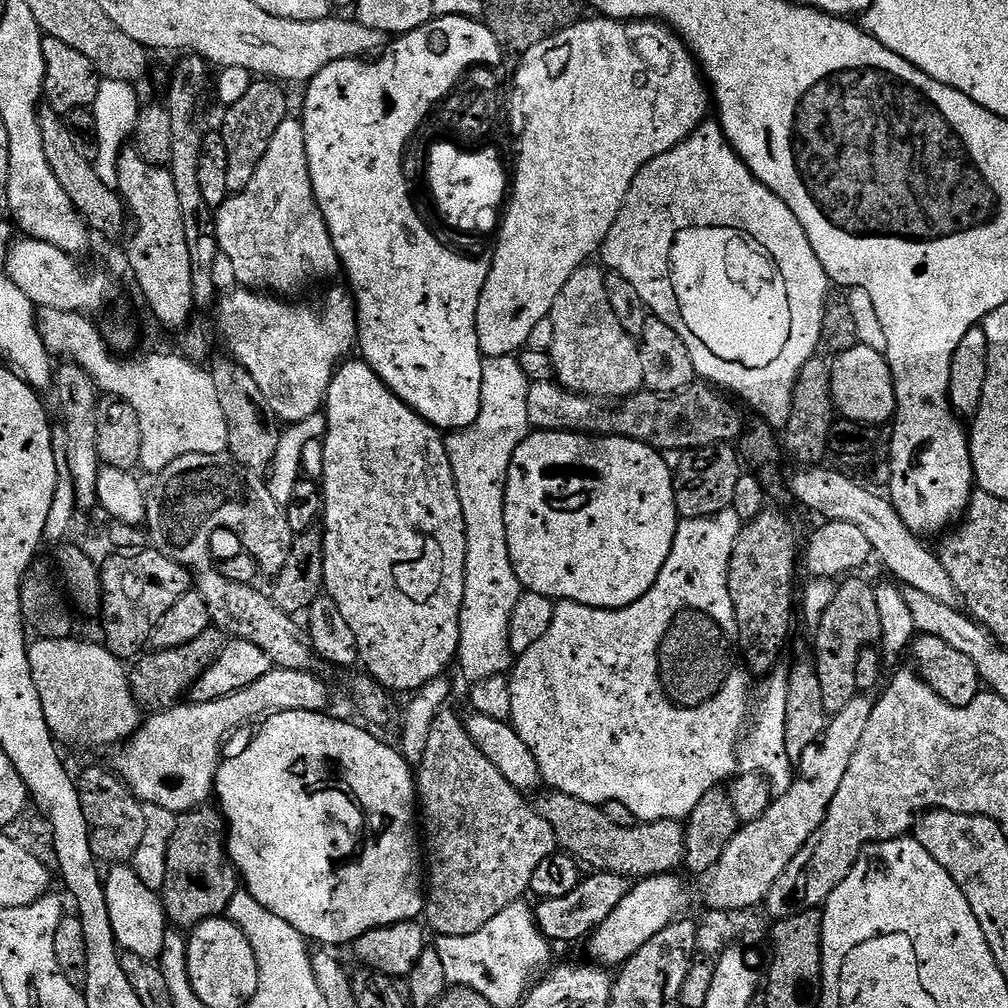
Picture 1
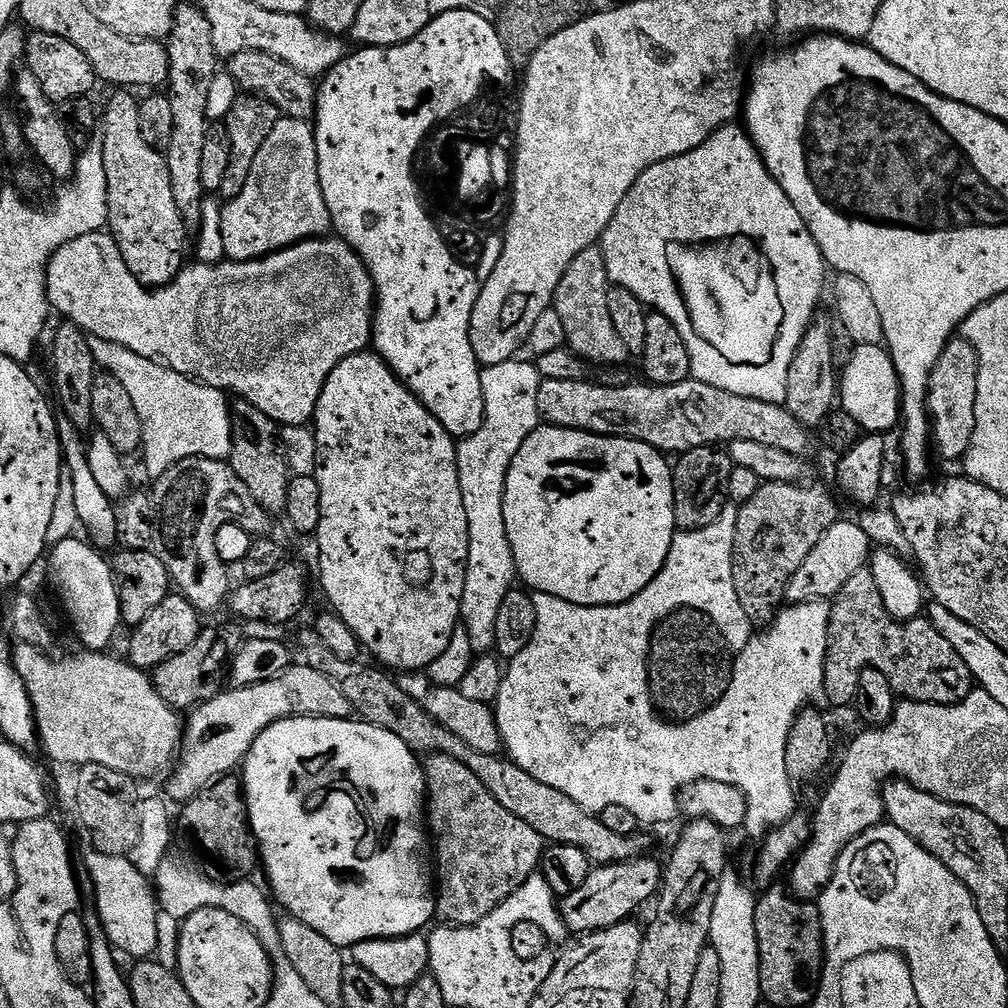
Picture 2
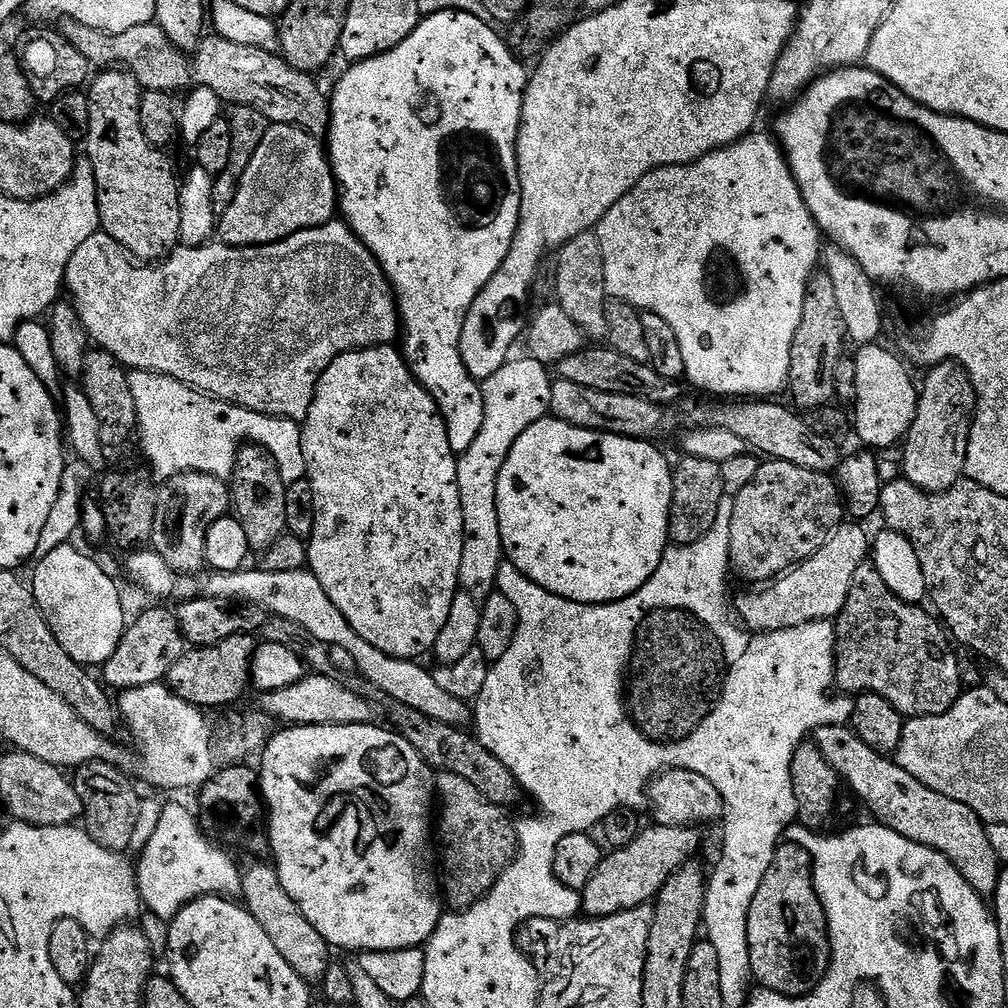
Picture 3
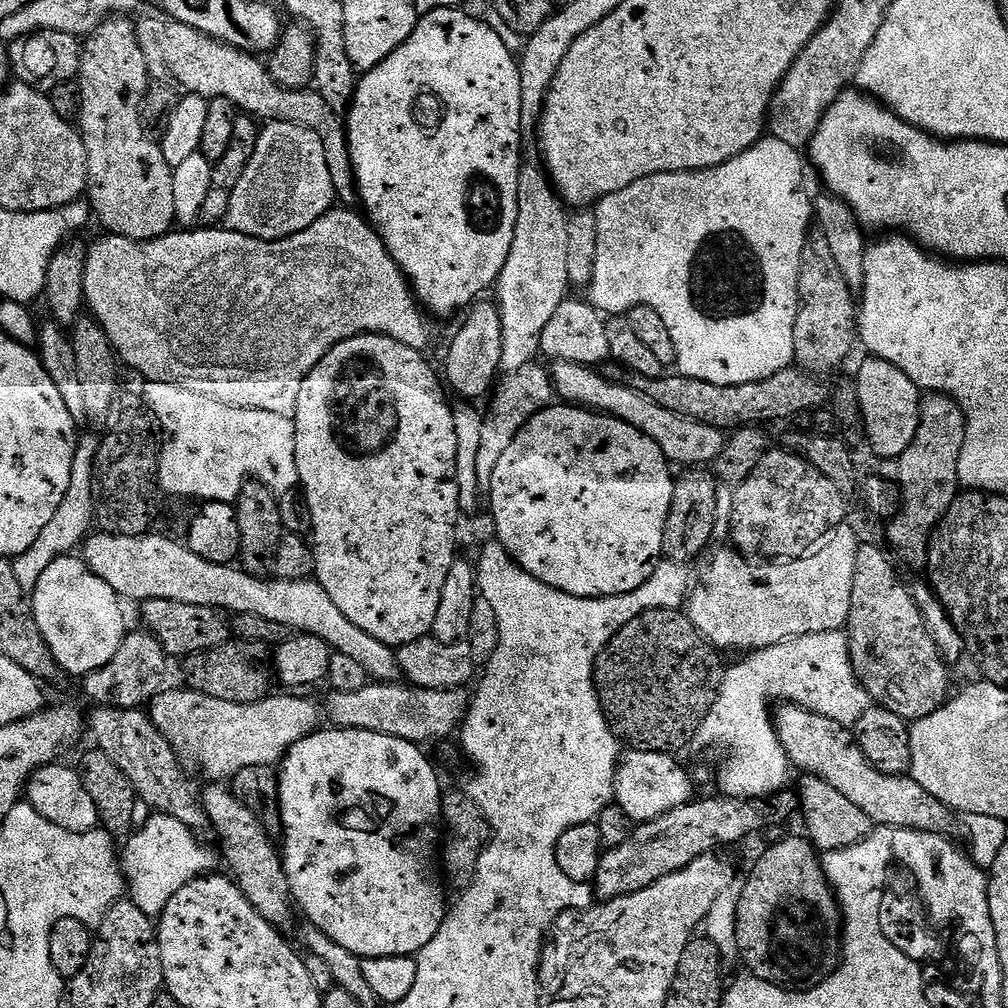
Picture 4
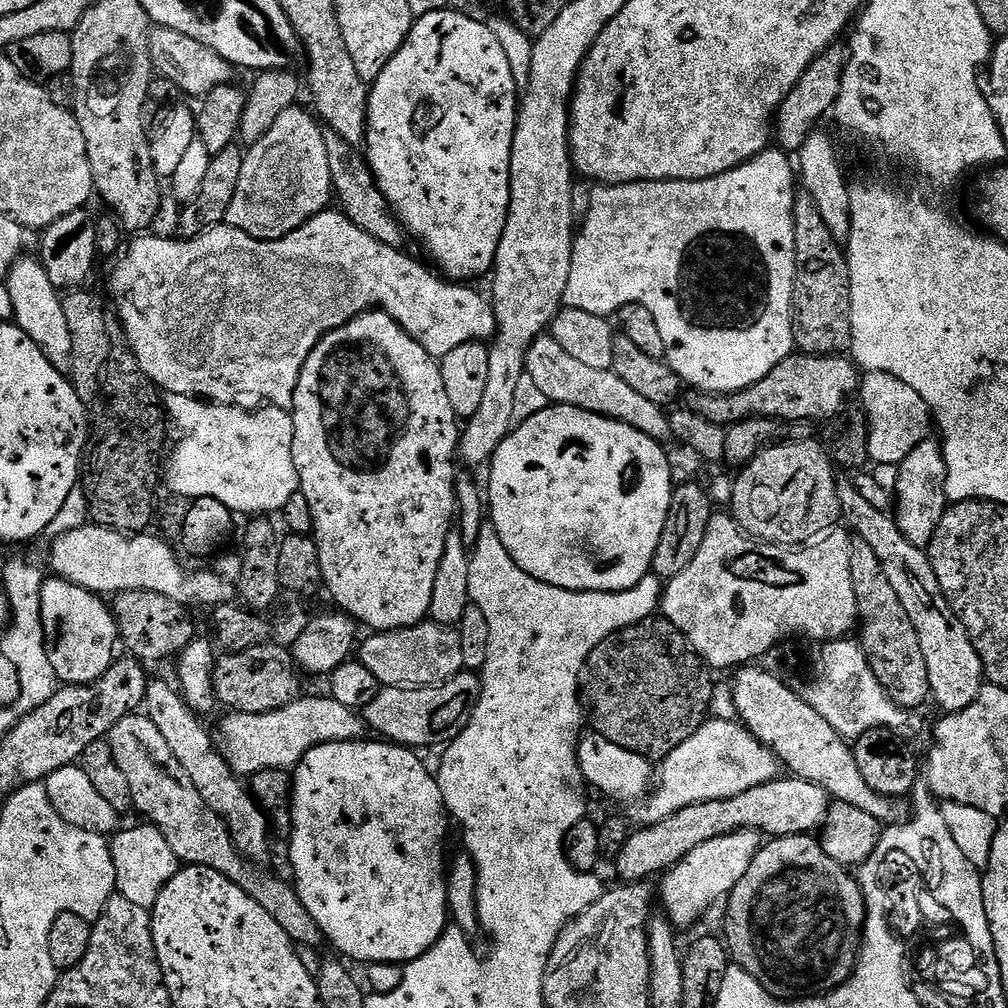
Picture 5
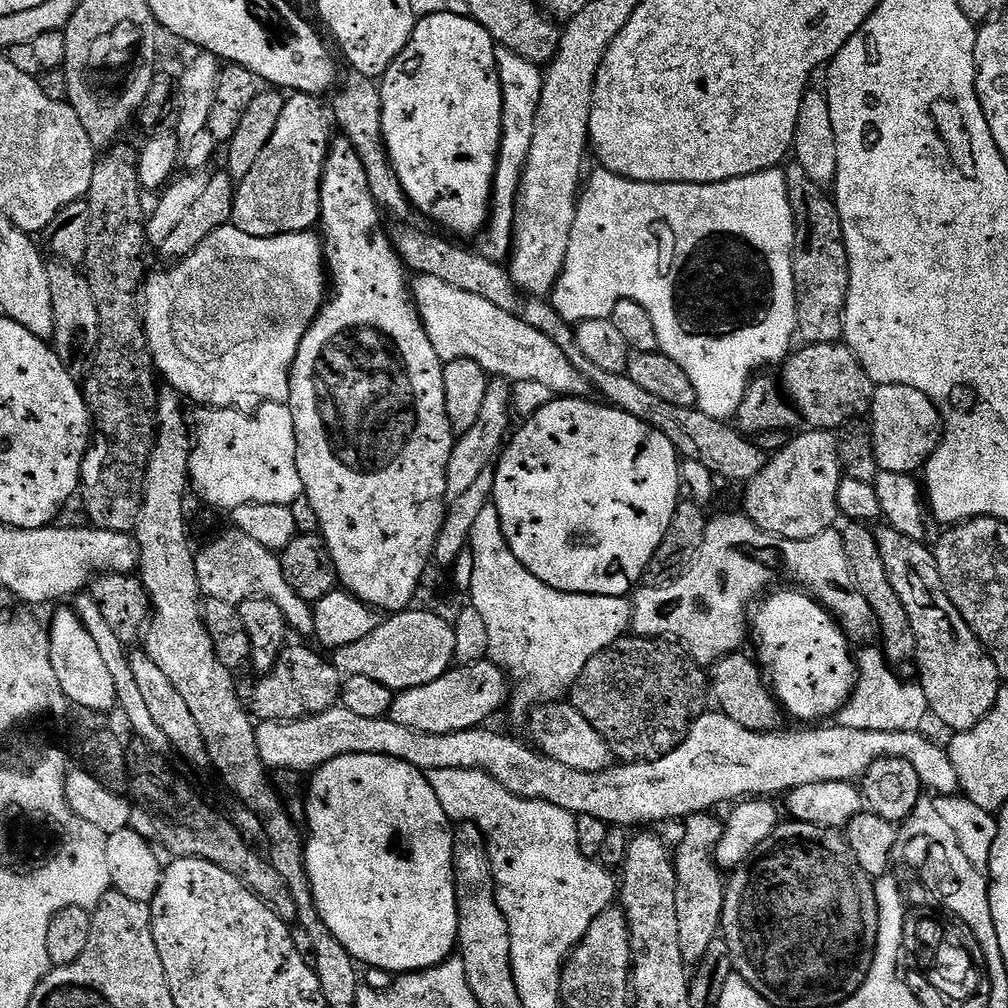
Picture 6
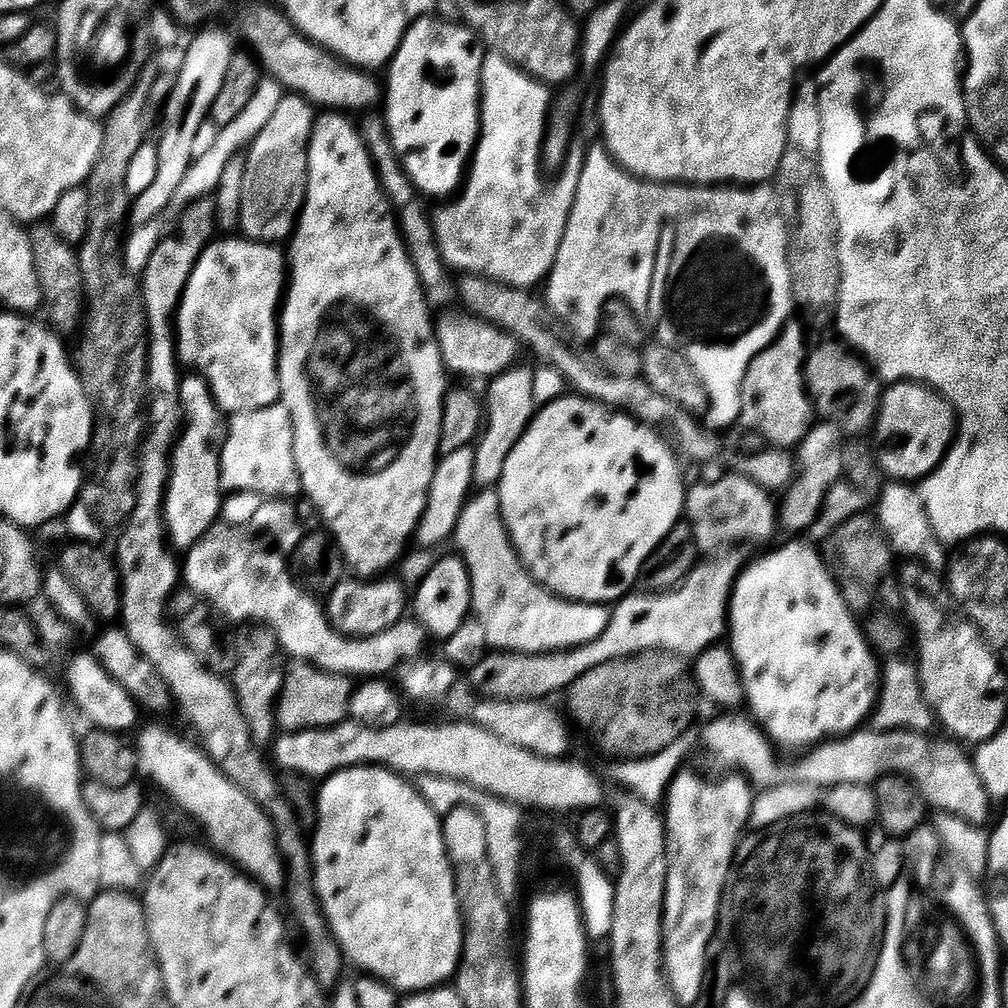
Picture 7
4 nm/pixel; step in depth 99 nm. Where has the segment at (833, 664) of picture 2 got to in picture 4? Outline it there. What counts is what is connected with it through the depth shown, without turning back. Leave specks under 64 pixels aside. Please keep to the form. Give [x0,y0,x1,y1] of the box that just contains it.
[846,543,950,722]

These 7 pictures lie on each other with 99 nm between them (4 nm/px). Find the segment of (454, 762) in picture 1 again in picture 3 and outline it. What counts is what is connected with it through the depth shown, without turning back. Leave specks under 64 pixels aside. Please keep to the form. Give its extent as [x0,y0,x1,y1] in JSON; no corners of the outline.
[436,772,516,910]

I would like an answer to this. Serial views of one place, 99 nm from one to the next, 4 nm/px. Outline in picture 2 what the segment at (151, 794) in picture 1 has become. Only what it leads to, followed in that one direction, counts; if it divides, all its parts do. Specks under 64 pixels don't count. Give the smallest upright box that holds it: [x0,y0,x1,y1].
[167,662,352,802]

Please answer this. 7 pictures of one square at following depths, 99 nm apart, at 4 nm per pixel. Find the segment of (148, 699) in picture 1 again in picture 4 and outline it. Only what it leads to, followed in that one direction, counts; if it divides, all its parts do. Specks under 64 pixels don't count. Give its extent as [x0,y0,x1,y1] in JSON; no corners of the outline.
[183,638,274,704]

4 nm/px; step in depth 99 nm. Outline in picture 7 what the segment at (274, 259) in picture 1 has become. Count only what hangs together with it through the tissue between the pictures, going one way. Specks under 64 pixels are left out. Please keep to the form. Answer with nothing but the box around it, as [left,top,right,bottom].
[239,95,317,245]

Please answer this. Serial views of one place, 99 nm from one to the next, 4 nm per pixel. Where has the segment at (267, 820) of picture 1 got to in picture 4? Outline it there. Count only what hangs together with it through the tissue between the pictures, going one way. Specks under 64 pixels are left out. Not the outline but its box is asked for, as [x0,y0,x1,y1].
[278,726,446,959]

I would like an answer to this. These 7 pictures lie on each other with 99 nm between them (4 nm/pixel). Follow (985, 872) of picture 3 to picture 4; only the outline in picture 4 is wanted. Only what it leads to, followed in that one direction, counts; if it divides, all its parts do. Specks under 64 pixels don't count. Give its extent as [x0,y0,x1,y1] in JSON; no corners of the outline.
[774,704,952,833]

